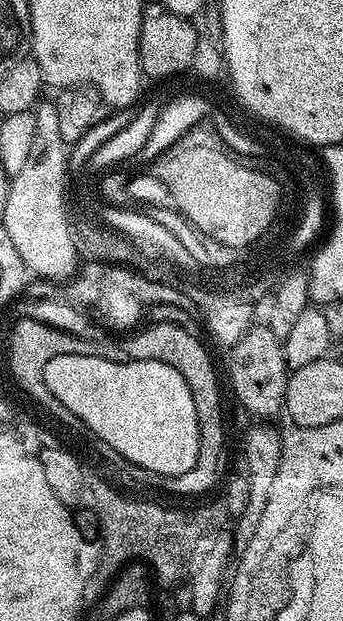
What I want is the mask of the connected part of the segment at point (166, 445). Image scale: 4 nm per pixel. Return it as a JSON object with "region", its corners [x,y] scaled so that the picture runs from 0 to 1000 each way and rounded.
{"region":[[[181,570],[155,575],[143,581],[143,588],[128,591],[128,614],[140,620],[146,631],[155,633],[155,639],[172,641],[178,652],[184,652],[201,665],[213,665],[216,671],[230,673],[245,688],[254,688],[268,699],[300,710],[347,739],[353,736],[364,744],[385,746],[394,752],[408,752],[411,760],[440,760],[458,765],[528,765],[548,760],[551,755],[563,754],[563,749],[571,747],[580,725],[574,721],[574,696],[563,691],[563,671],[569,670],[557,662],[563,641],[545,638],[539,633],[545,628],[539,607],[534,607],[516,594],[501,591],[501,588],[472,586],[469,581],[434,580],[388,580],[373,585],[344,585],[341,581],[306,581],[280,572]]]}

